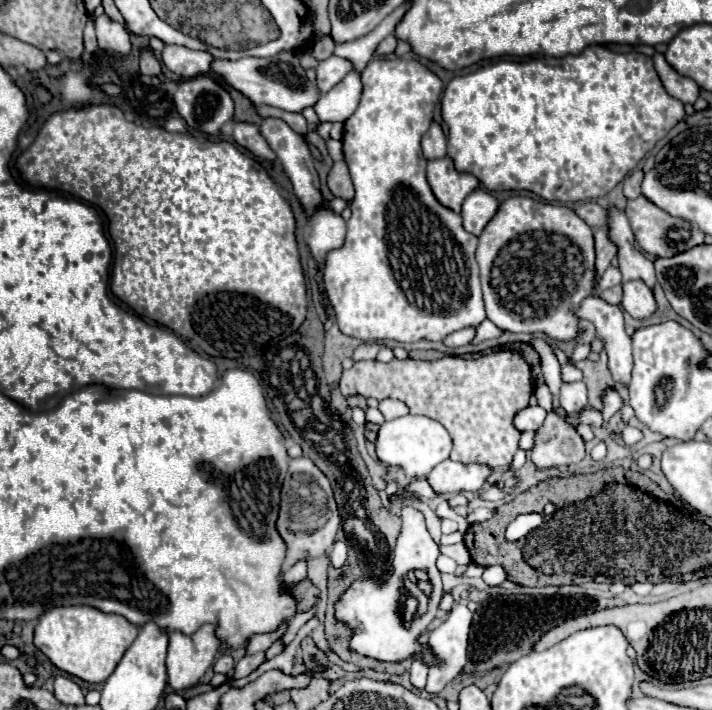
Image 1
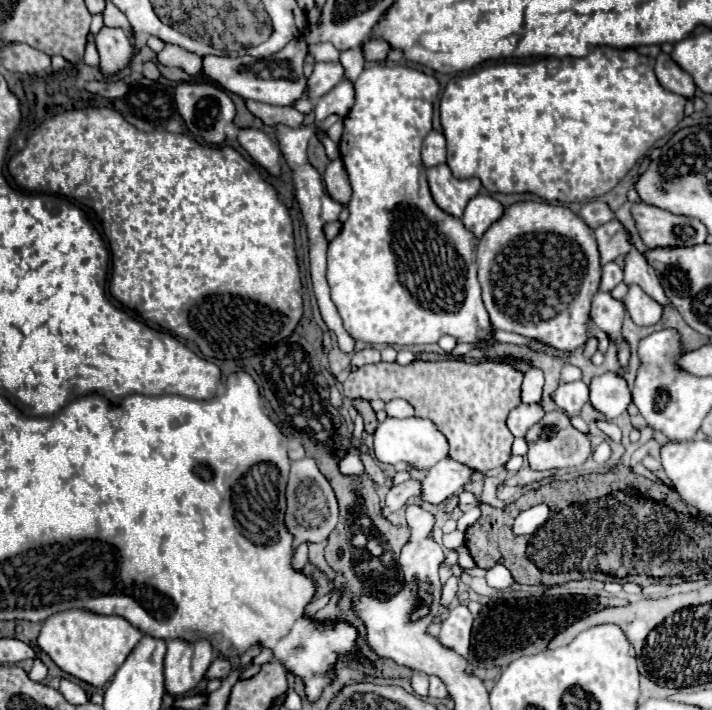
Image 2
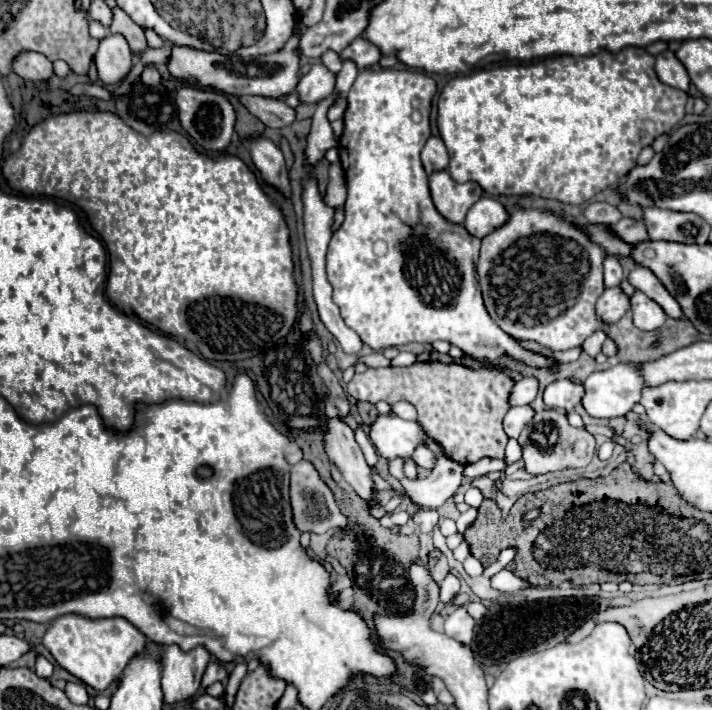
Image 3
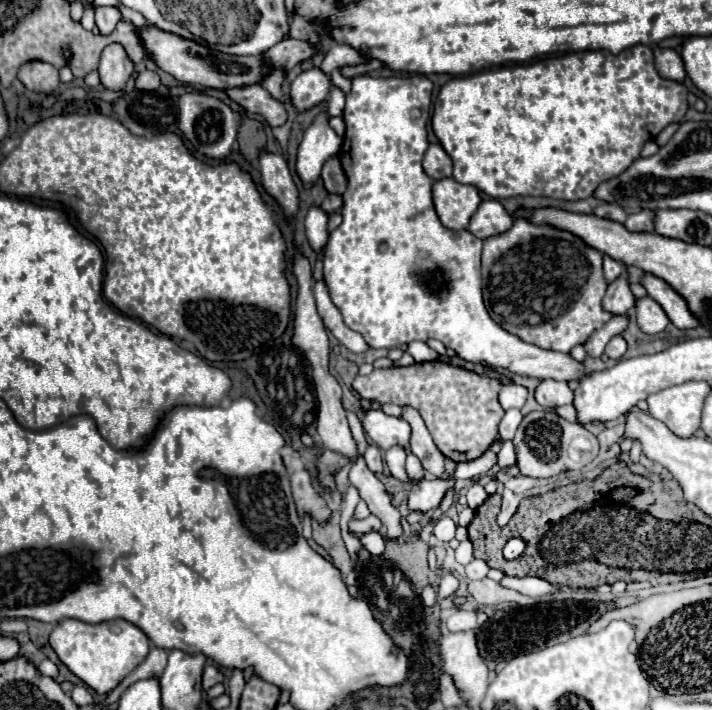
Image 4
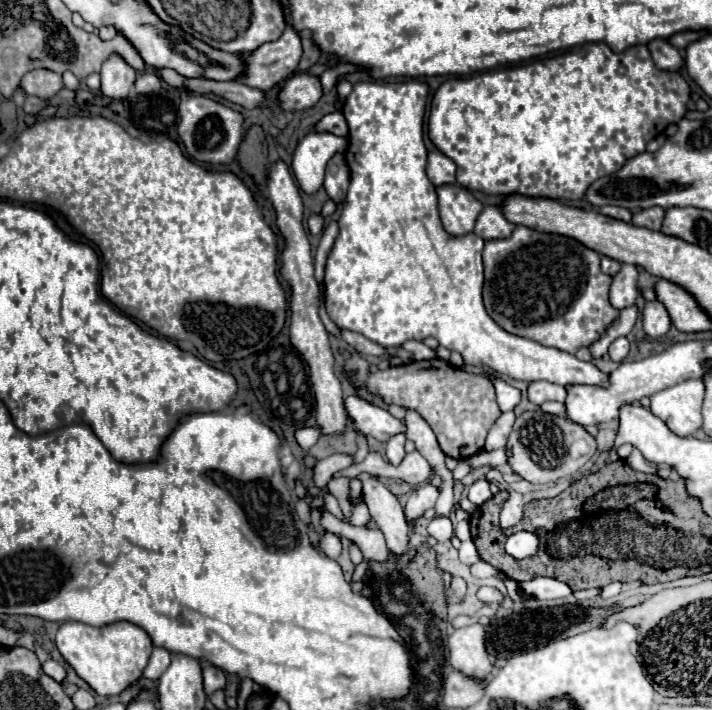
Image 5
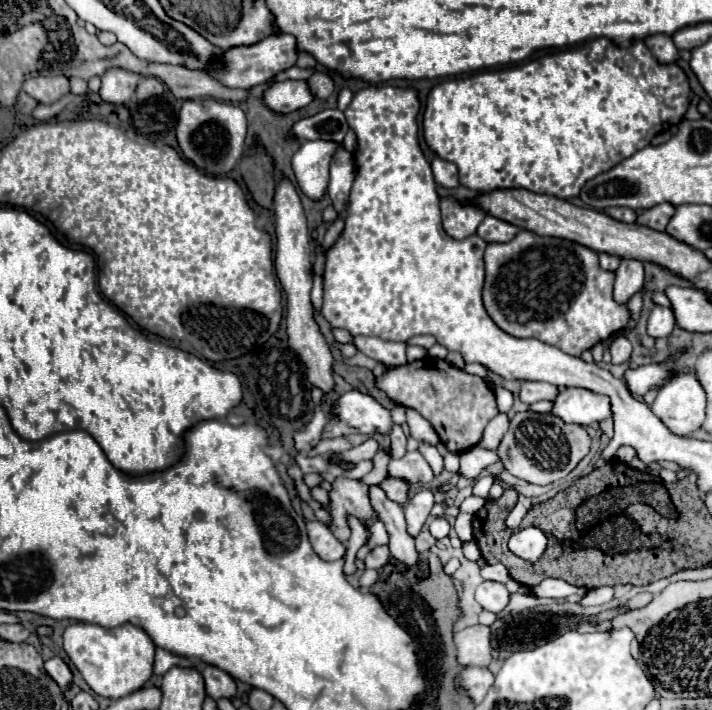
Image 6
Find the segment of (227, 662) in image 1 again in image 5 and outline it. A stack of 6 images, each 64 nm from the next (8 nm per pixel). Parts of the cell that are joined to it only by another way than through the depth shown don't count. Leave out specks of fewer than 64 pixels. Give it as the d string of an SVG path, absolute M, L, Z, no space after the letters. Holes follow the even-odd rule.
M206 666L204 668L204 676L206 676L206 694L214 694L216 690L224 690L226 688L226 674L216 668L216 666Z

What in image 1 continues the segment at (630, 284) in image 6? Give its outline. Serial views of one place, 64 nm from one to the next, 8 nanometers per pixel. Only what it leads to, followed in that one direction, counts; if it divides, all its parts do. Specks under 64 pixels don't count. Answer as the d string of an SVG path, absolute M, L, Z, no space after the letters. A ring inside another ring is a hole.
M588 296L584 304L580 304L580 318L590 320L604 340L608 368L614 380L628 384L632 372L632 340L624 332L622 308L606 302L602 296Z

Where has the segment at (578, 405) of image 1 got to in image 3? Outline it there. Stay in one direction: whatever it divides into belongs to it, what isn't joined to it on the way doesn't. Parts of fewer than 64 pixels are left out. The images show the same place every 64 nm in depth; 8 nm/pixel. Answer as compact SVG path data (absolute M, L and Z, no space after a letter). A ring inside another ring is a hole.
M554 380L544 388L544 404L556 410L574 410L580 404L580 396L584 396L582 386L572 384L570 380Z

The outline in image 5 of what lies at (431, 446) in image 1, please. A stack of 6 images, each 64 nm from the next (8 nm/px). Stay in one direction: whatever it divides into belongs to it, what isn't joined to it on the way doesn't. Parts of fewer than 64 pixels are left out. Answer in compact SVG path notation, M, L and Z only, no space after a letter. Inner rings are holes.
M352 394L344 400L346 416L350 428L362 432L364 436L374 436L380 442L386 442L390 436L398 432L406 432L404 424L396 420L388 410L374 406L372 402Z

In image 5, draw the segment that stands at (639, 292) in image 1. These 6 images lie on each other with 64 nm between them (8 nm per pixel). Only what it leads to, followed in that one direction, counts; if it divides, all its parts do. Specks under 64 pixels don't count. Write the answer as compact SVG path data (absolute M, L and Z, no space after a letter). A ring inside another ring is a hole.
M646 302L644 306L644 332L650 338L664 336L672 326L668 310L662 302Z

